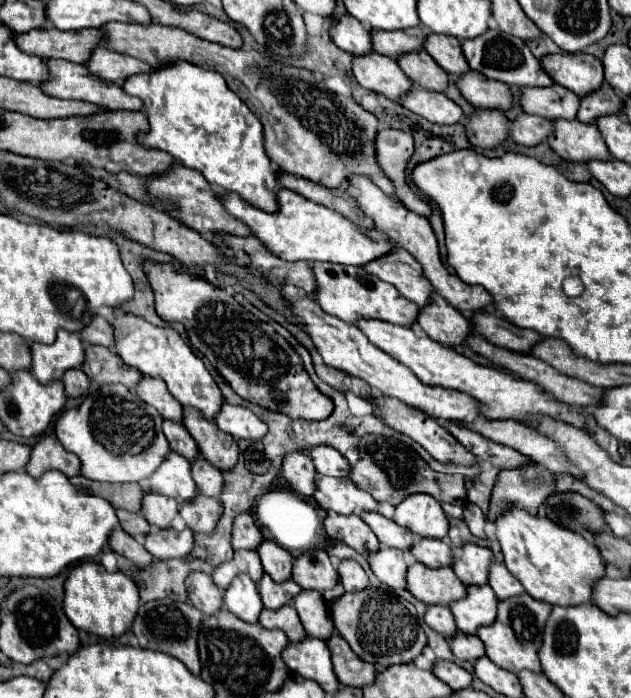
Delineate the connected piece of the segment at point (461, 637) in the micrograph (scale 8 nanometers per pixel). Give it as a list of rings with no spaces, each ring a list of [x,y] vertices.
[[[457,632],[455,636],[451,636],[449,646],[451,646],[451,652],[453,652],[457,658],[461,658],[461,660],[473,662],[473,660],[485,656],[483,642],[481,642],[475,634],[463,634],[463,632]]]

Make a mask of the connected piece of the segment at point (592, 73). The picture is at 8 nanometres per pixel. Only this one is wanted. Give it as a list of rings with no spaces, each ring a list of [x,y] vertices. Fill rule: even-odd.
[[[585,52],[547,54],[541,58],[541,66],[555,84],[561,84],[577,96],[585,96],[603,84],[601,60]]]

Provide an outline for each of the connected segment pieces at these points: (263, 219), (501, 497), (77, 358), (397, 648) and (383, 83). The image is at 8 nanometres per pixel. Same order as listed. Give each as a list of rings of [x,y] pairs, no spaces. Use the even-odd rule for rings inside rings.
[[[281,190],[277,194],[279,198],[279,212],[269,214],[263,212],[251,204],[247,204],[237,194],[225,194],[223,204],[229,214],[243,220],[251,232],[279,258],[297,262],[297,260],[311,260],[311,262],[335,262],[335,264],[351,264],[351,266],[365,266],[367,262],[373,262],[377,258],[383,258],[385,254],[391,254],[399,244],[383,240],[375,242],[365,232],[361,232],[351,220],[341,216],[339,212],[333,212],[321,204],[315,204],[303,196],[299,196],[293,190]]]
[[[529,462],[527,466],[501,470],[493,488],[489,518],[501,514],[511,502],[531,514],[537,514],[537,508],[555,492],[555,474],[543,468],[541,464]]]
[[[59,330],[53,344],[31,344],[31,370],[41,384],[61,380],[69,368],[81,368],[83,342],[77,334]]]
[[[367,586],[361,592],[345,592],[329,604],[329,610],[337,632],[349,642],[351,650],[369,664],[387,668],[413,662],[427,644],[427,636],[417,622],[413,604],[389,590]]]
[[[375,52],[353,56],[353,76],[363,88],[383,94],[395,102],[413,86],[413,82],[399,68],[397,60]]]

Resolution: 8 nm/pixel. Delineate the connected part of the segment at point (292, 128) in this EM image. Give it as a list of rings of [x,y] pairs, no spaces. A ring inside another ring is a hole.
[[[111,22],[105,26],[105,34],[107,48],[139,58],[153,68],[167,66],[175,60],[187,60],[195,66],[219,72],[227,86],[261,120],[265,130],[265,150],[281,172],[311,180],[325,188],[339,188],[353,174],[363,174],[367,178],[383,174],[375,154],[379,120],[363,110],[353,98],[323,88],[323,82],[313,72],[275,62],[255,50],[235,50],[205,42],[181,28],[161,24],[139,26]],[[283,126],[287,136],[283,136]]]

